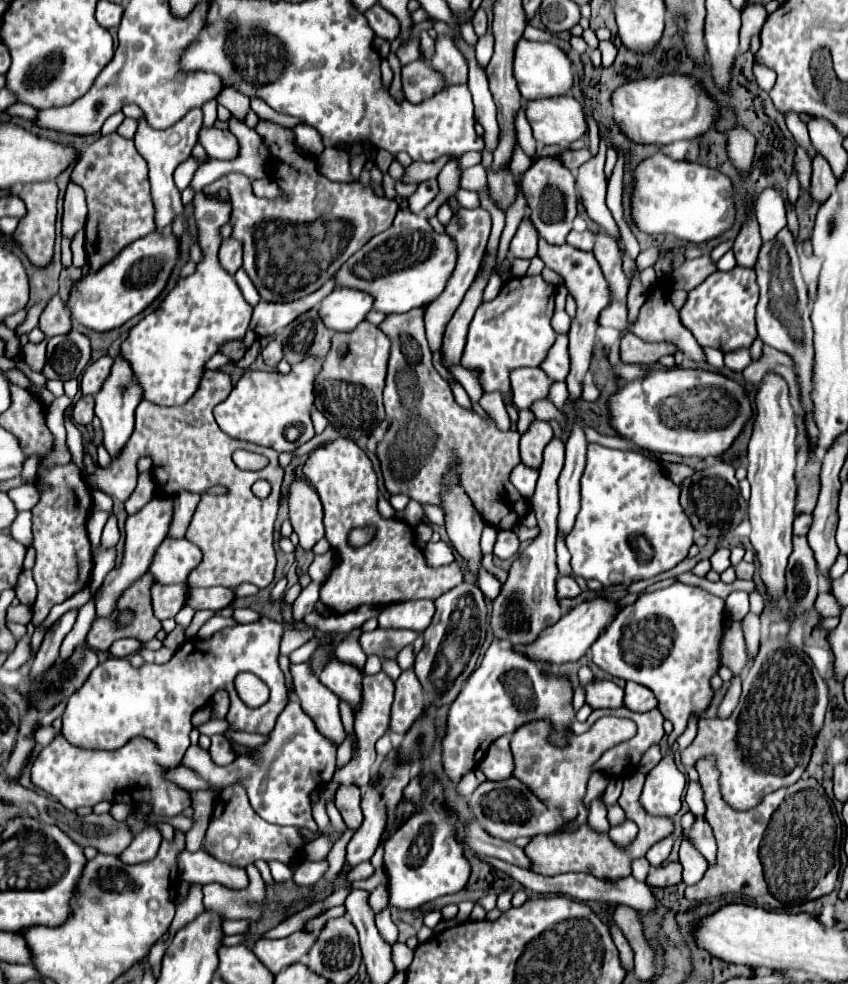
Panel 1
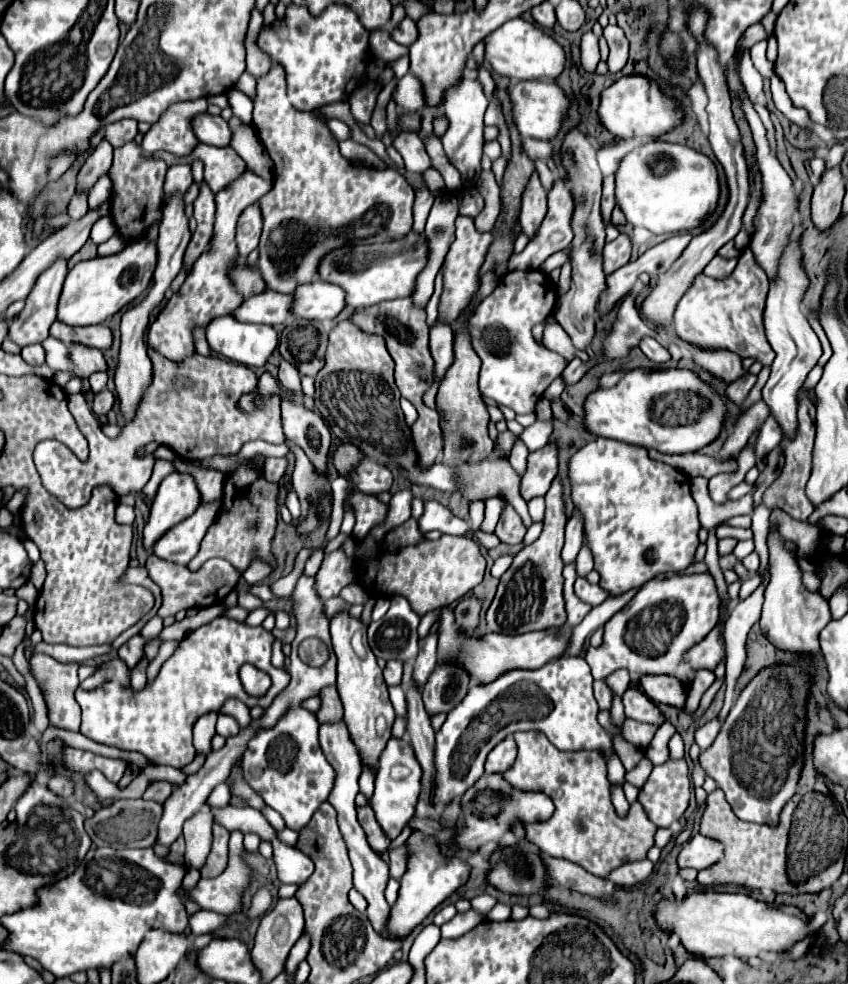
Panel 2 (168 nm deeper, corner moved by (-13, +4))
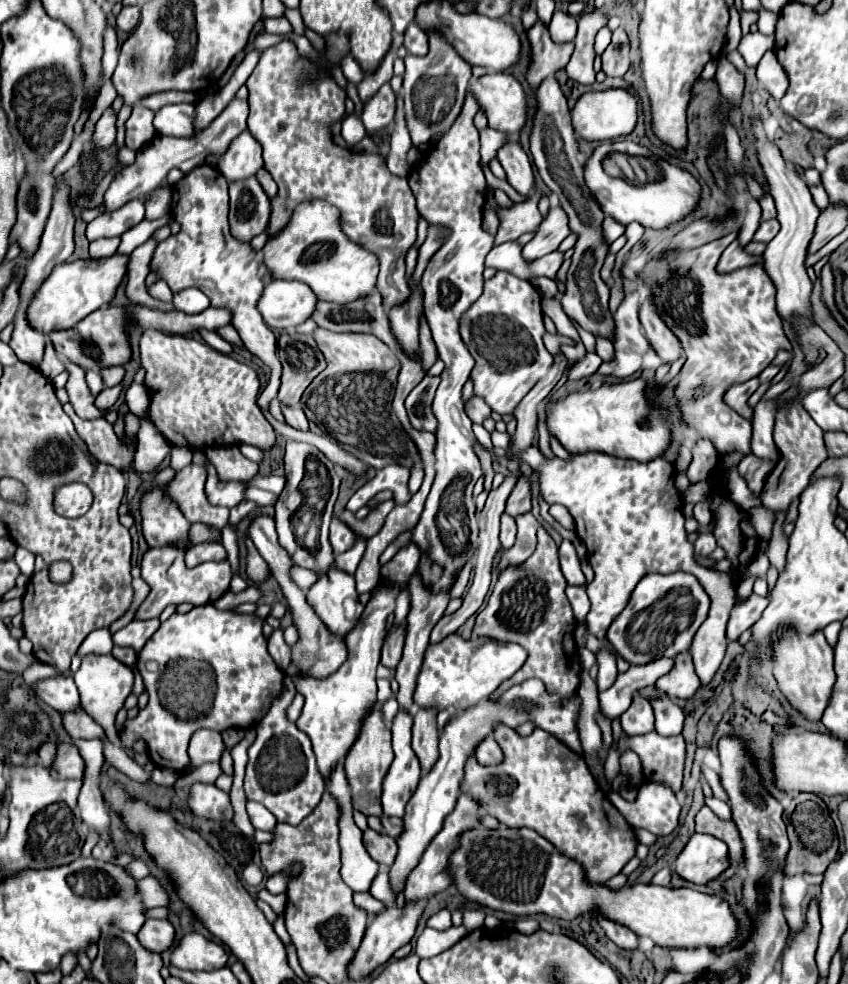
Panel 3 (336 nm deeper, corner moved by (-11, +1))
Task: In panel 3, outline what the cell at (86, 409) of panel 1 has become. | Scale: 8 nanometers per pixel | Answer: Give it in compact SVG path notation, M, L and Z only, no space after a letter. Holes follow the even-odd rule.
M122 386L104 388L104 390L96 396L96 408L98 408L98 410L102 410L102 412L108 412L108 410L114 406L114 402L118 400L120 392L122 392Z

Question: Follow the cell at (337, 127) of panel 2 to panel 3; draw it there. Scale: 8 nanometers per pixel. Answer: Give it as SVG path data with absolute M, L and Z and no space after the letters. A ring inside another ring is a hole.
M348 116L344 122L342 122L342 136L348 144L358 144L364 136L366 136L366 130L364 130L364 124L360 122L360 118L356 116Z

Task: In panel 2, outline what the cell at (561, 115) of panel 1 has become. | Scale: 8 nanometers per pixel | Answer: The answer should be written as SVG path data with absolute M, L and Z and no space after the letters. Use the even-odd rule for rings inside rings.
M540 79L518 81L518 83L510 83L506 91L508 91L510 101L512 101L512 109L510 109L512 123L516 125L518 133L522 137L534 137L534 139L548 141L560 133L562 119L568 111L570 97L564 95L564 91L556 83L546 83Z

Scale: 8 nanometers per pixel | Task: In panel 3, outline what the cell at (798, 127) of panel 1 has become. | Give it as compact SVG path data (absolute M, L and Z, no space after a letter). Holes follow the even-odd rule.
M822 185L809 187L814 203L820 210L824 210L829 204L828 195Z

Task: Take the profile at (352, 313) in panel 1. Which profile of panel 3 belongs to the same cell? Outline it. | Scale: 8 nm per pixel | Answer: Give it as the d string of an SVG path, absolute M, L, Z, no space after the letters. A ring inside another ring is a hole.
M274 280L264 286L258 310L270 328L294 330L316 310L316 294L302 282Z

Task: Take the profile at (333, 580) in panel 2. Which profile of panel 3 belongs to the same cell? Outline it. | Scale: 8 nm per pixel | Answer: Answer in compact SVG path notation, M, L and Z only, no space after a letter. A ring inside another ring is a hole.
M332 518L332 524L330 524L330 544L332 544L334 556L346 552L348 548L352 548L354 540L356 540L356 534L340 518Z

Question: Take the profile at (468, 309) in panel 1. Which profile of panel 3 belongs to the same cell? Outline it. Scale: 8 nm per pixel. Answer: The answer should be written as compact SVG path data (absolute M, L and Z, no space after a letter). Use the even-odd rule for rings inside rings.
M472 396L472 398L466 402L464 408L466 408L468 418L470 418L474 424L482 424L482 422L492 414L490 406L488 406L480 396Z

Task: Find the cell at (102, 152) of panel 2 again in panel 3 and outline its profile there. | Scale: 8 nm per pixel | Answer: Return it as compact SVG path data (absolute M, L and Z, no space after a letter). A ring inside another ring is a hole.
M108 108L96 124L92 142L96 142L96 150L104 150L110 148L114 140L116 140L116 114L112 112L112 108Z

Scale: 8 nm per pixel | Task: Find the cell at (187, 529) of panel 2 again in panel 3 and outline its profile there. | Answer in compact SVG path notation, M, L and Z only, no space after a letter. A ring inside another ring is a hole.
M160 486L142 498L142 532L150 548L156 546L186 546L188 528L192 524L184 518L178 506L164 498Z

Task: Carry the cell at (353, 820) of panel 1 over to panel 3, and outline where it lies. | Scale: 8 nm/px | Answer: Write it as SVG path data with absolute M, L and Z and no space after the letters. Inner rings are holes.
M372 828L364 830L364 846L368 850L368 854L382 866L392 866L394 858L396 858L396 840L390 838L388 834L380 834Z

